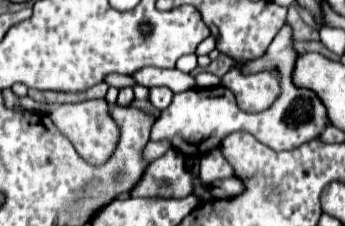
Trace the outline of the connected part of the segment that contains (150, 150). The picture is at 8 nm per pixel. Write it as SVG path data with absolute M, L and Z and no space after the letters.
M151 141L151 143L147 143L145 149L143 149L143 159L147 159L147 161L151 163L151 161L155 161L159 155L165 155L169 149L171 149L171 145L169 145L167 141L161 141L161 143L153 143L153 141Z

